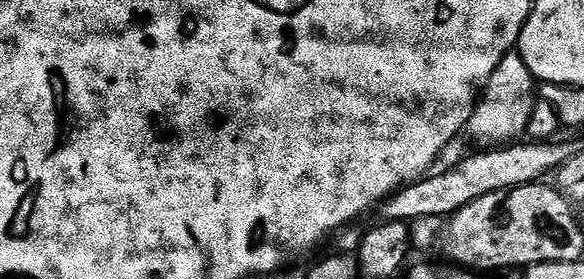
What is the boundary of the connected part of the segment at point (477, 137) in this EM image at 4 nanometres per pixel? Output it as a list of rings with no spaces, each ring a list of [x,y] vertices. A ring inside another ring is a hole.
[[[517,51],[506,54],[500,65],[490,76],[485,88],[471,114],[465,128],[466,134],[478,144],[481,149],[495,149],[516,142],[522,134],[528,132],[531,122],[531,110],[537,102],[532,93],[535,78],[525,61]]]

